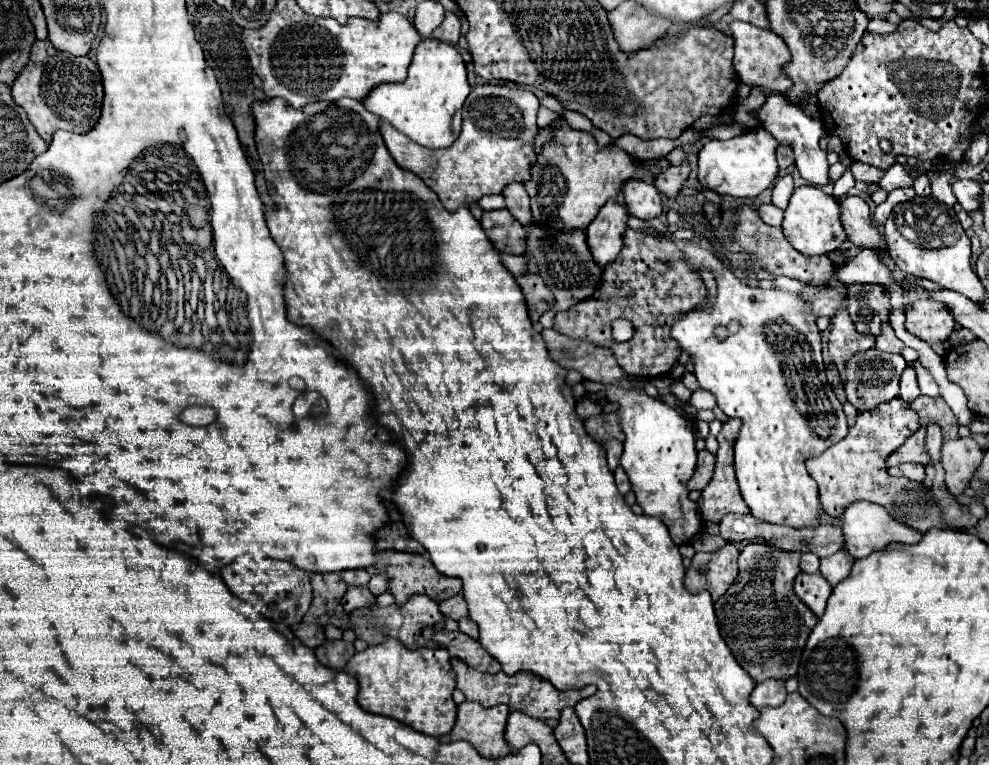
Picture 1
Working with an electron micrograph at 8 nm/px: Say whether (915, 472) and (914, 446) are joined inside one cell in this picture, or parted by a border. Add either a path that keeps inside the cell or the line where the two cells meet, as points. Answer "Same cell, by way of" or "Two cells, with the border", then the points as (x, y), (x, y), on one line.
Two cells, with the border (887, 467), (894, 467), (898, 466), (898, 464), (903, 463), (918, 463), (925, 465)

